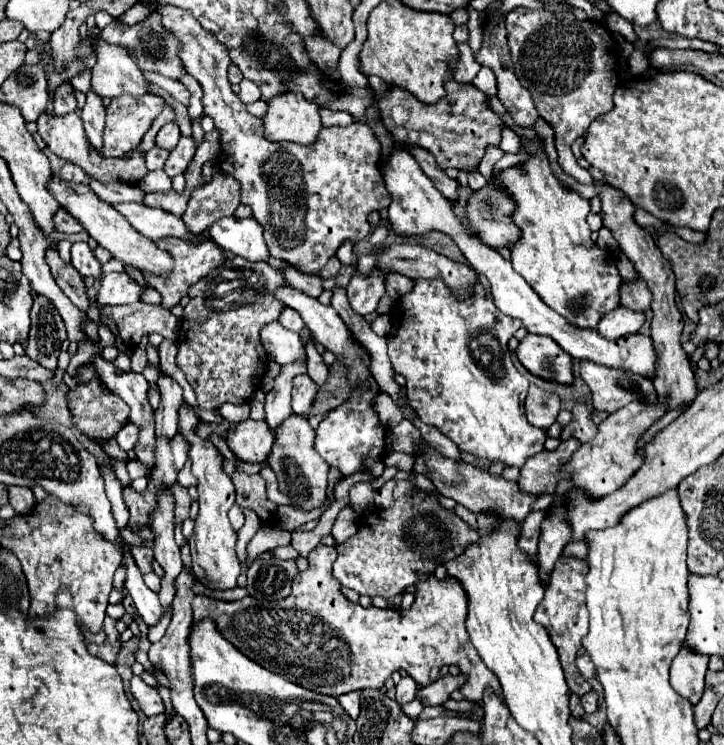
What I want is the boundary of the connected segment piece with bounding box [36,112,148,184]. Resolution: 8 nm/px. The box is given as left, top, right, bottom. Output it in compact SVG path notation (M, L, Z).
M72 112L72 114L66 114L66 116L50 116L50 114L42 114L38 118L38 134L44 138L44 142L48 144L48 148L60 156L62 160L66 162L72 162L76 166L80 166L90 178L102 182L102 184L108 184L108 182L124 182L124 184L138 184L146 174L148 174L148 168L146 168L146 162L144 162L144 152L128 152L120 158L104 158L100 156L92 144L88 142L86 134L84 134L84 122L82 118Z

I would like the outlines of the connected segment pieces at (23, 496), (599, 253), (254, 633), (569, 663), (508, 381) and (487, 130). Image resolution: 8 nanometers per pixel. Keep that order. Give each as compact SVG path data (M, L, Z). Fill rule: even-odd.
M10 486L8 492L10 492L10 504L18 516L28 516L36 508L36 500L34 500L34 494L30 488Z
M522 140L524 150L532 154L528 162L524 162L520 168L506 168L498 174L500 184L512 194L516 202L516 212L514 212L514 222L522 230L520 244L510 248L512 252L512 266L514 270L524 276L524 280L532 286L532 290L544 300L546 306L556 310L560 316L564 316L570 324L578 328L596 328L600 318L616 306L620 306L620 286L622 286L622 276L618 274L616 262L612 252L598 248L598 244L592 242L590 226L586 222L586 216L590 212L590 202L580 198L574 190L568 190L564 184L556 180L548 166L546 154L538 148L536 142L526 144Z
M318 544L308 554L310 568L294 578L292 594L280 602L260 602L250 596L236 602L194 596L194 620L212 618L224 638L260 666L334 698L364 688L380 690L396 670L406 670L420 686L428 686L438 678L444 664L456 664L466 678L462 686L466 700L482 700L486 688L494 688L504 700L498 678L470 646L466 632L468 596L456 578L438 580L430 576L416 582L416 600L410 610L362 608L342 594L332 574L334 560L336 548Z
M560 558L550 574L550 582L546 586L544 600L540 602L540 606L536 608L536 614L534 614L534 620L548 630L552 644L558 648L570 692L578 694L578 696L582 696L590 690L590 684L580 676L580 672L576 670L576 664L574 664L576 654L582 646L582 638L588 634L588 610L586 610L586 600L584 600L586 572L588 572L588 566L584 560Z
M416 280L414 290L402 296L396 316L398 320L392 320L392 328L386 336L388 356L392 368L406 378L408 402L424 424L438 428L444 436L450 436L460 450L490 464L504 462L506 466L518 466L534 454L544 452L548 434L544 428L532 426L526 418L524 398L528 380L518 372L508 350L508 340L522 322L502 314L494 300L486 296L482 284L476 284L472 298L460 302L440 280Z
M448 80L446 92L448 94L442 100L428 106L428 104L420 104L410 94L404 96L404 90L394 86L388 94L378 96L382 122L398 144L406 144L406 140L408 140L414 146L424 146L426 150L430 150L440 168L472 170L472 166L480 164L486 146L500 144L504 120L490 108L488 94L480 92L474 84L460 84L456 80ZM392 106L402 106L408 112L410 118L404 126L394 124L394 120L390 116Z

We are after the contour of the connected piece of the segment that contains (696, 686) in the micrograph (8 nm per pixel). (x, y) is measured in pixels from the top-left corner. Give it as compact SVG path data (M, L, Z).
M684 646L672 662L670 684L672 688L696 704L704 692L704 674L708 670L708 656L702 656L690 646Z

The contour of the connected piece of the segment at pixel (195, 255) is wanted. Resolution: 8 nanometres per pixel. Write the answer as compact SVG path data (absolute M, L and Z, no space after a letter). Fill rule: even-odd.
M206 236L200 238L198 244L182 240L182 238L162 238L162 240L156 242L156 246L172 252L174 262L176 262L174 264L174 274L172 274L172 278L156 278L154 274L144 274L144 278L146 278L148 286L156 288L162 294L162 306L168 308L168 310L172 306L176 306L182 296L188 294L188 286L196 284L200 278L204 278L208 272L212 272L216 266L222 266L228 258L226 252L220 246L216 246L216 242L212 242L212 238L206 238Z

